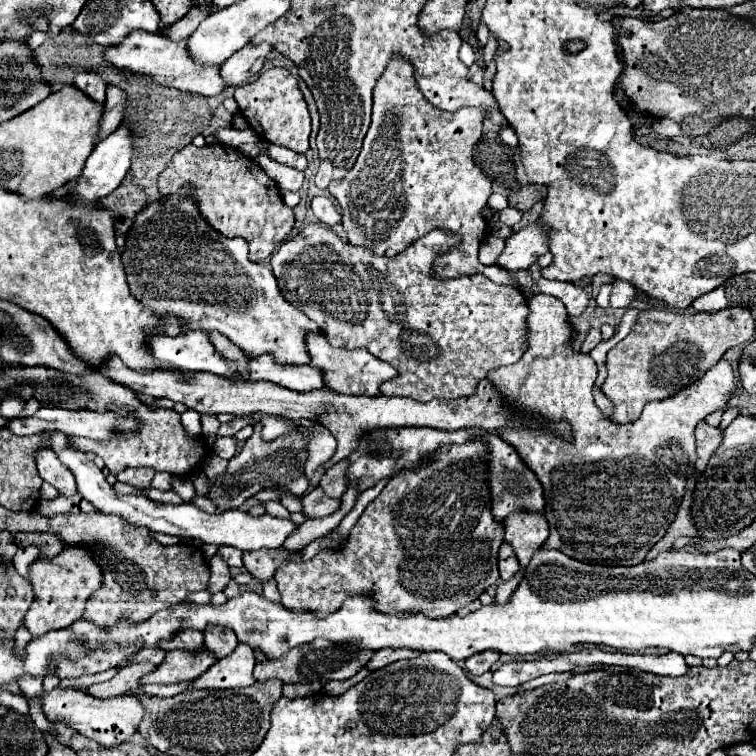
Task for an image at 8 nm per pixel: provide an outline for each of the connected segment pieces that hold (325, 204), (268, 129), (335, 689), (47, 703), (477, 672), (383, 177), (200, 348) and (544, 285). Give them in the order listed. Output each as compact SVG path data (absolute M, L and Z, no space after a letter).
M318 196L318 198L312 200L312 210L322 224L326 224L326 226L340 224L340 210L332 200L328 200L324 196Z
M270 68L270 70L262 72L262 76L256 82L246 84L246 86L238 86L234 90L234 100L238 103L239 113L260 138L268 142L274 142L274 144L280 144L280 146L286 146L286 148L292 148L294 152L310 150L310 142L308 142L308 138L310 138L308 106L306 106L306 100L302 96L300 88L298 88L298 80L290 72L272 72L272 68Z
M364 668L362 672L358 672L356 676L352 676L352 678L348 678L348 680L344 680L344 682L328 682L326 686L324 686L324 692L328 692L328 694L342 694L342 692L346 692L348 688L352 688L354 684L358 684L360 680L364 680L366 676L370 674L370 670L368 668Z
M54 688L52 692L42 692L40 704L50 722L64 722L72 730L100 742L102 746L116 746L128 742L130 736L138 732L138 724L144 716L144 708L140 700L134 696L116 696L116 698L102 700L72 688Z
M480 652L480 654L474 654L466 660L466 668L470 674L474 676L482 676L484 672L488 672L494 662L500 658L500 652Z
M404 58L392 60L376 82L372 124L354 168L328 186L342 208L348 242L394 258L426 232L442 228L460 236L460 242L434 260L434 278L482 274L486 266L478 260L478 248L490 232L482 210L488 208L492 182L474 164L472 150L484 118L482 108L463 107L458 112L434 108L416 88L414 66Z
M184 332L176 338L158 334L150 338L148 348L158 360L170 362L186 372L212 372L228 378L234 374L204 332Z
M540 278L540 280L536 280L536 286L538 286L538 292L550 294L550 296L562 300L570 316L582 316L586 312L586 308L588 308L590 296L586 294L584 288L578 288L576 284L548 282L548 280Z

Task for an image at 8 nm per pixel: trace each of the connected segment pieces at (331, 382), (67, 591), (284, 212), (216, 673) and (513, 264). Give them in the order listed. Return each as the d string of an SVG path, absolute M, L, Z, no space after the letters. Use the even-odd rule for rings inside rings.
M316 332L306 336L306 346L308 346L308 354L312 358L310 366L324 370L326 372L326 386L330 386L332 390L336 390L340 394L348 394L348 396L380 396L380 384L398 378L398 370L394 366L390 366L388 362L382 362L376 356L370 356L370 352L366 348L354 348L354 350L332 348L328 344L326 336L316 334Z
M64 548L52 560L36 560L30 566L30 582L34 586L34 602L24 618L24 626L32 636L44 636L50 630L62 630L80 620L86 596L102 584L102 570L86 548Z
M188 144L178 150L158 176L158 190L162 196L178 196L186 184L194 188L192 196L202 218L226 238L244 238L248 242L250 260L254 262L266 260L294 230L294 210L278 202L278 184L252 158L242 158L236 148L224 144L196 148Z
M238 642L236 650L230 652L226 658L218 660L208 668L206 674L194 680L192 688L240 688L240 686L250 686L254 684L254 650L248 644Z
M534 222L506 240L506 248L498 256L496 266L508 272L528 270L546 250L548 250L548 236L542 232L540 224Z

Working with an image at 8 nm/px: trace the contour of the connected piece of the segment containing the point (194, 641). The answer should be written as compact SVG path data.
M186 628L186 632L178 632L178 636L174 636L174 640L166 640L164 650L200 650L204 644L204 636L202 632L194 632L190 628Z

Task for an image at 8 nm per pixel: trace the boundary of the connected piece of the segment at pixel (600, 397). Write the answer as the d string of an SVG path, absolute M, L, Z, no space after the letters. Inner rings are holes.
M594 388L594 396L596 396L596 404L598 404L598 408L602 410L602 414L604 414L604 416L610 416L612 410L614 410L614 404L612 404L598 388Z

